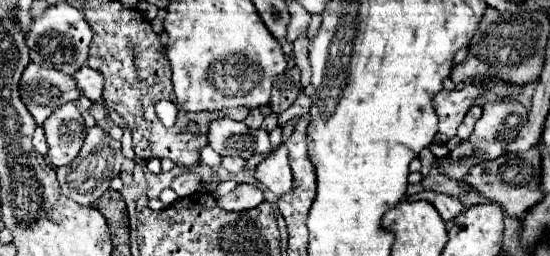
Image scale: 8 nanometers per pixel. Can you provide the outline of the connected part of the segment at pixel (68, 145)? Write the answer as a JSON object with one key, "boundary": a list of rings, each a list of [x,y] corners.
{"boundary":[[[73,102],[57,108],[45,120],[43,130],[47,136],[47,144],[49,144],[47,160],[55,168],[65,166],[77,156],[77,150],[81,150],[81,142],[85,140],[85,134],[87,134],[83,116]]]}

